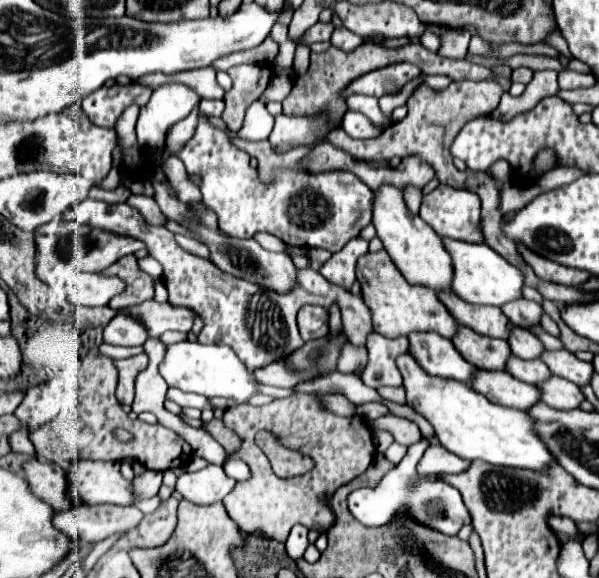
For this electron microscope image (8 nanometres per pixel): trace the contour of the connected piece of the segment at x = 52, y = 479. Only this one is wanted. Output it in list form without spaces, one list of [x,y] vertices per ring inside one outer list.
[[[32,458],[32,462],[24,462],[24,480],[36,498],[48,502],[54,510],[72,508],[72,500],[66,492],[66,472],[40,458]]]

